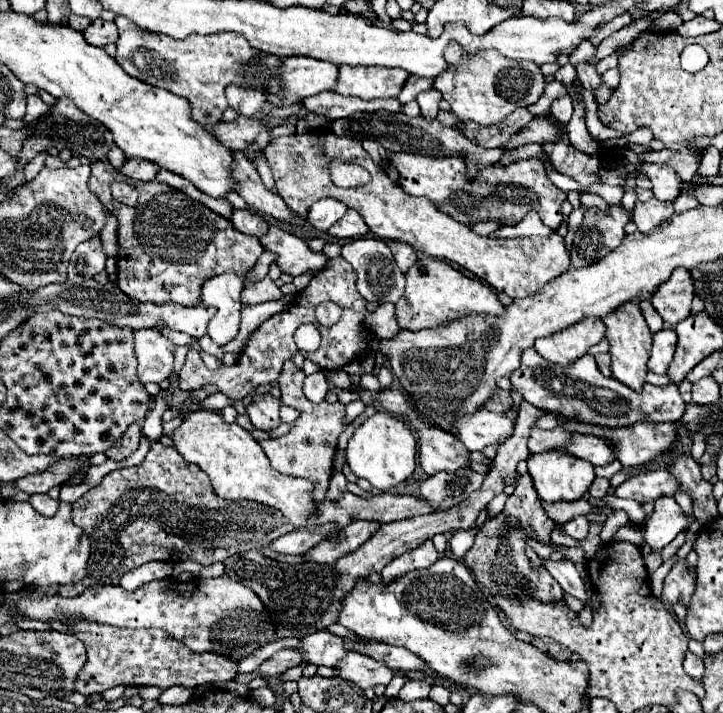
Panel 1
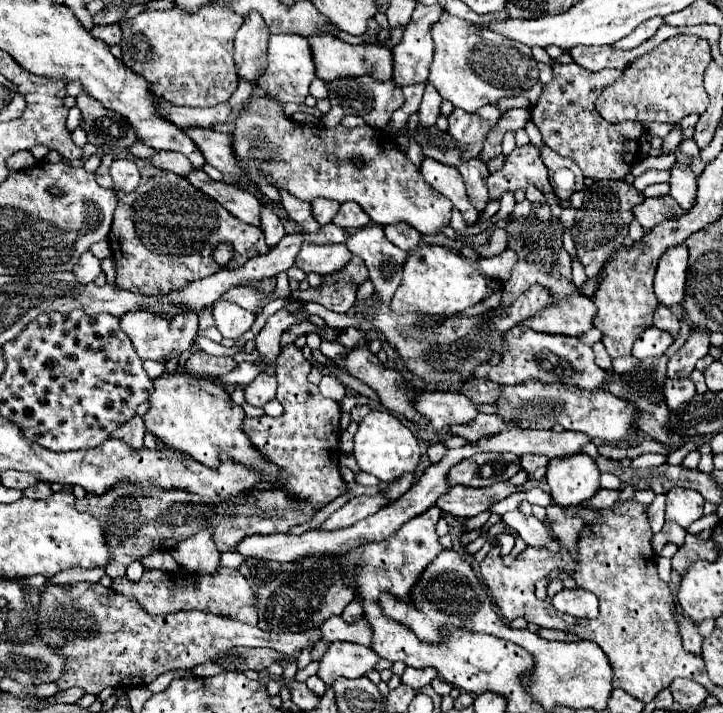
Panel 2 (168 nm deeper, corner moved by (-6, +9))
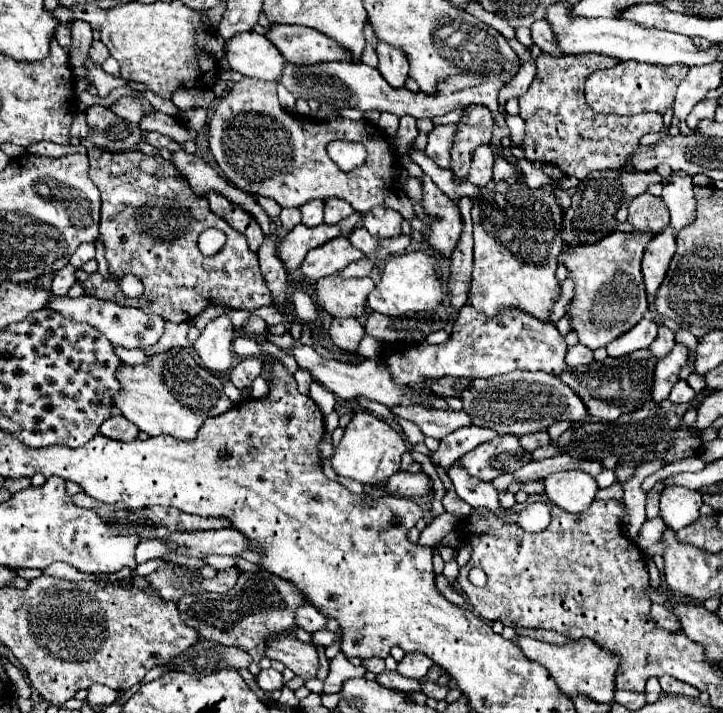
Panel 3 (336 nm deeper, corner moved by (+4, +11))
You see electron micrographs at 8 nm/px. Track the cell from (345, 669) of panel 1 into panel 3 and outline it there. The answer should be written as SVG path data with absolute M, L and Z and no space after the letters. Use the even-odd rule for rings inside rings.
M283 632L279 636L269 638L265 642L265 656L269 660L279 660L303 680L315 678L319 668L315 644L303 644L291 632Z

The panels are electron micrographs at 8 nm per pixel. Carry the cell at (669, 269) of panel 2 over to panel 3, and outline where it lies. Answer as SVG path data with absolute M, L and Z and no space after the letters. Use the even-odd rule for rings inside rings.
M667 226L659 234L651 238L651 242L645 248L641 270L645 278L645 288L647 294L653 296L669 268L669 260L675 254L675 232Z

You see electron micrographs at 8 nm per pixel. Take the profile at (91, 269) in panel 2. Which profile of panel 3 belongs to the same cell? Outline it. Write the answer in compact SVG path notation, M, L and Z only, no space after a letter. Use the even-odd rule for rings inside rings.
M67 264L65 268L61 268L55 278L53 278L53 284L51 284L51 292L53 296L65 296L67 290L77 282L75 278L75 268L71 264Z

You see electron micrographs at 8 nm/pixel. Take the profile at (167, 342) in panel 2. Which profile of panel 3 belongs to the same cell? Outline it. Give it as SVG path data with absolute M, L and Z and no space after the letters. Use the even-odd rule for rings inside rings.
M83 294L79 298L69 298L69 296L51 298L45 308L59 312L61 316L65 316L73 322L83 322L83 324L97 328L113 344L123 346L123 348L153 346L163 336L163 328L165 328L165 320L159 314L145 314L141 308L125 308L125 306L115 304L115 302L99 300L99 298L93 298L93 296L87 296L87 294Z

